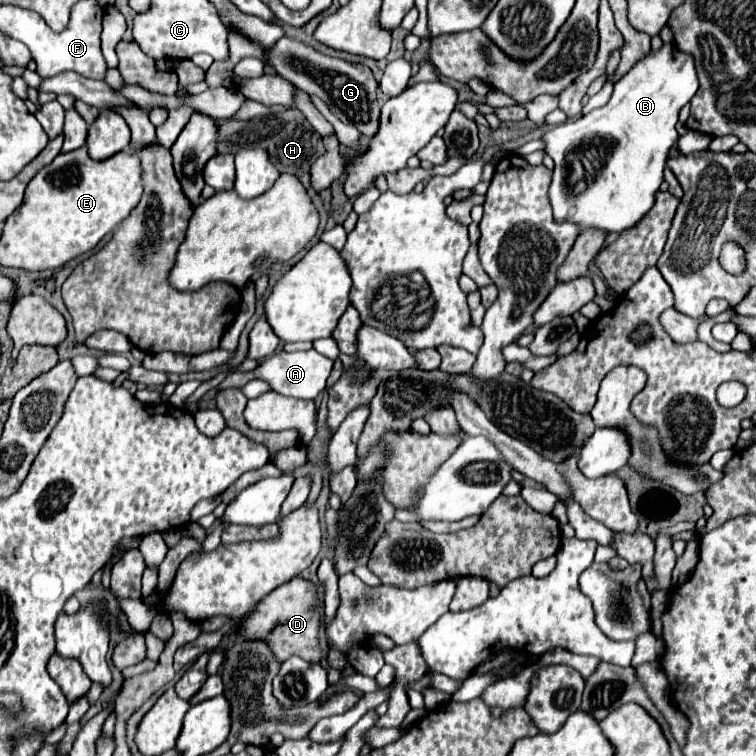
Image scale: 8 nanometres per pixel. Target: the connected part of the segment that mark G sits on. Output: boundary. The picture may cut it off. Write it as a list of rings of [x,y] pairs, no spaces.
[[[283,36],[275,48],[271,48],[271,56],[267,56],[271,64],[275,64],[275,70],[289,80],[291,84],[303,88],[307,94],[319,96],[329,110],[345,124],[353,124],[361,134],[373,136],[379,128],[379,122],[371,122],[371,104],[373,104],[373,92],[377,92],[377,82],[371,74],[371,70],[363,64],[349,64],[339,58],[329,58],[319,52],[315,52],[311,46],[305,46],[293,38]]]

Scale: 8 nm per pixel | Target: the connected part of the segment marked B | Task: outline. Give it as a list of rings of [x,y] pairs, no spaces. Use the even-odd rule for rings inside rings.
[[[665,44],[659,50],[651,50],[633,64],[633,68],[613,86],[613,94],[605,106],[591,110],[579,120],[567,120],[565,124],[559,124],[549,132],[545,132],[541,136],[545,144],[545,154],[549,154],[555,162],[553,182],[549,188],[555,220],[577,222],[581,230],[595,226],[617,234],[637,224],[637,220],[641,220],[643,214],[651,210],[655,202],[653,196],[663,182],[663,168],[667,162],[669,148],[679,138],[675,130],[675,124],[679,120],[679,110],[695,96],[697,88],[699,88],[699,80],[697,80],[693,56],[679,50],[675,44]],[[573,156],[587,156],[589,164],[599,164],[599,168],[593,170],[593,178],[589,178],[585,192],[575,192],[575,188],[567,182]]]

